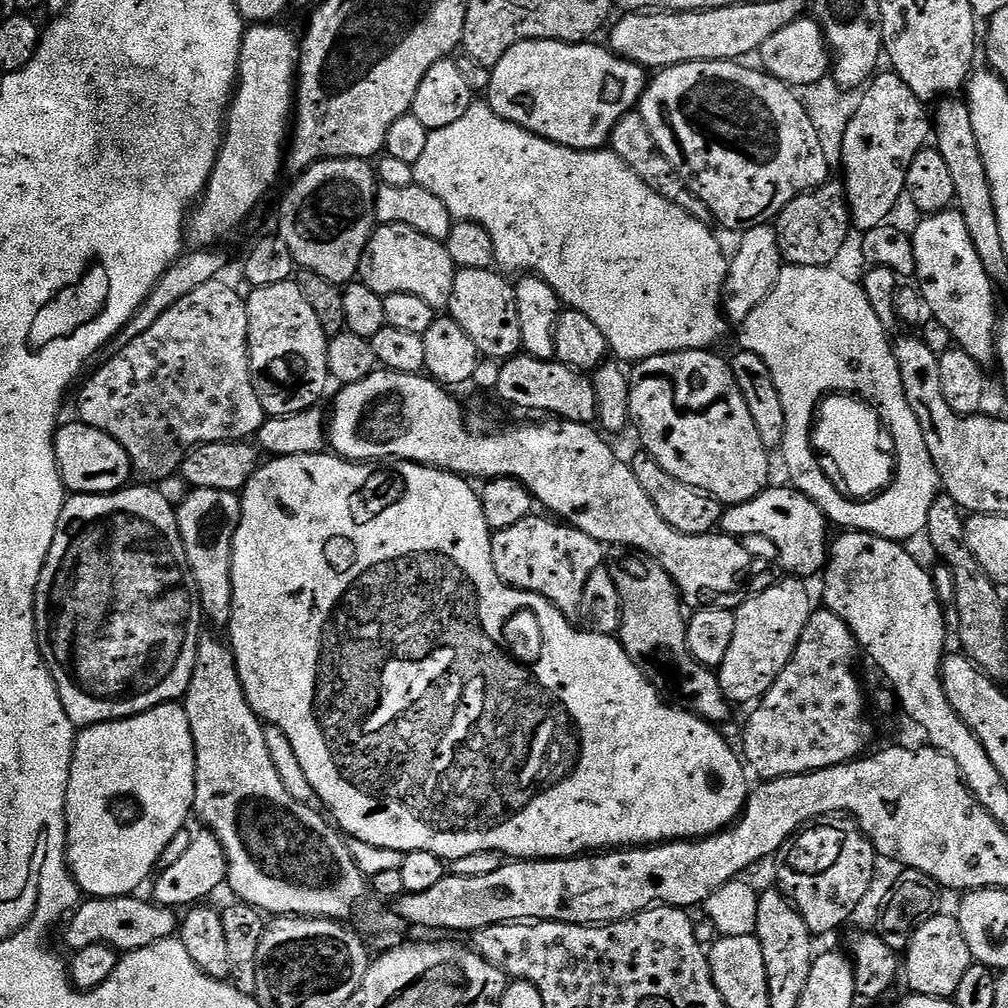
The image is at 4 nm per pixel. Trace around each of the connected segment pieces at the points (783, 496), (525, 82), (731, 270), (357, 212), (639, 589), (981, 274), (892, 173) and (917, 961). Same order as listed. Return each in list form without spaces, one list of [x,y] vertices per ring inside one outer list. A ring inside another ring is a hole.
[[[769,486],[759,492],[750,502],[733,504],[725,507],[724,517],[720,519],[719,531],[726,536],[745,538],[744,536],[761,536],[776,547],[776,556],[792,578],[819,577],[824,565],[828,563],[830,547],[830,521],[824,511],[794,486],[775,488]]]
[[[527,40],[506,50],[504,57],[491,70],[486,102],[503,120],[514,122],[527,132],[575,152],[603,149],[611,141],[618,121],[639,105],[649,81],[640,65],[622,59],[607,47],[599,48],[596,42],[567,44],[557,40]]]
[[[771,223],[759,224],[749,228],[747,232],[739,237],[740,245],[736,253],[731,253],[728,265],[728,277],[724,283],[724,298],[722,311],[733,325],[743,324],[746,318],[774,290],[778,282],[778,274],[782,267],[780,251],[778,250],[778,238],[775,227]]]
[[[323,160],[295,177],[296,185],[280,204],[278,234],[290,246],[290,254],[301,269],[322,274],[330,282],[344,286],[357,279],[360,259],[370,242],[376,223],[376,190],[378,177],[375,167],[367,160]]]
[[[619,546],[611,549],[606,560],[606,567],[610,578],[614,578],[614,586],[618,590],[620,599],[620,618],[618,621],[618,639],[626,654],[642,670],[645,678],[656,685],[657,689],[666,697],[667,703],[692,712],[695,716],[709,722],[721,722],[728,716],[730,705],[728,699],[722,694],[719,675],[713,669],[694,662],[690,650],[686,646],[686,612],[682,607],[680,591],[676,583],[654,561],[641,552],[633,552]]]
[[[959,210],[934,212],[923,217],[924,220],[910,232],[910,249],[912,260],[916,263],[918,287],[926,302],[930,302],[930,310],[935,323],[943,326],[951,335],[955,347],[966,350],[970,358],[974,358],[985,366],[996,359],[996,296],[992,280],[986,274],[986,266],[982,266],[982,258],[978,258],[978,250],[974,250],[974,242],[970,242],[970,230],[966,230],[966,222]]]
[[[882,72],[868,82],[842,139],[842,183],[848,195],[852,228],[860,234],[889,223],[888,215],[906,196],[907,168],[930,140],[930,112],[924,109],[925,101],[916,97],[897,72]]]
[[[933,914],[911,933],[908,944],[908,960],[903,961],[902,972],[908,975],[908,984],[917,996],[955,997],[958,982],[962,982],[962,974],[973,964],[972,955],[966,946],[966,938],[962,938],[960,923],[955,915],[940,916]]]

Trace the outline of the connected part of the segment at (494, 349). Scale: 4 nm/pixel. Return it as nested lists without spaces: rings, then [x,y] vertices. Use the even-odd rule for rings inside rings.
[[[459,269],[454,278],[454,294],[450,294],[447,311],[454,322],[470,334],[470,342],[480,352],[481,357],[497,362],[509,360],[521,351],[522,326],[518,326],[518,306],[516,290],[507,284],[499,271]]]

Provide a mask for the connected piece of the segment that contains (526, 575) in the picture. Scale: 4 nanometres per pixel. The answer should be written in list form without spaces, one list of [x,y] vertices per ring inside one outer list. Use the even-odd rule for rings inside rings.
[[[533,514],[522,518],[522,522],[514,522],[514,526],[493,531],[494,570],[498,570],[498,578],[504,584],[546,598],[562,615],[572,618],[575,612],[581,611],[586,578],[605,563],[606,548],[590,538],[590,534],[582,534],[582,530],[544,516]]]

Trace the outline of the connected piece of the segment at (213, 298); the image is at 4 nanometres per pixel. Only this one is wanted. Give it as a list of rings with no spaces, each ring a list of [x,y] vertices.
[[[221,278],[206,282],[206,286],[198,286],[198,290],[186,294],[186,298],[182,298],[179,302],[174,302],[174,306],[170,306],[170,310],[166,310],[166,314],[162,314],[162,318],[158,318],[158,322],[154,322],[154,326],[150,326],[150,330],[146,330],[146,334],[142,334],[142,338],[134,338],[134,342],[130,342],[130,346],[107,357],[103,361],[105,364],[92,377],[89,375],[79,385],[79,388],[81,387],[80,397],[76,400],[77,414],[75,414],[78,420],[85,423],[86,426],[102,430],[103,434],[114,438],[128,453],[132,471],[137,477],[140,475],[144,479],[141,481],[159,482],[177,475],[180,471],[180,462],[184,459],[185,454],[197,448],[198,445],[226,442],[227,440],[247,441],[249,438],[255,437],[265,422],[266,413],[262,402],[258,402],[258,394],[254,390],[250,358],[248,357],[248,305],[245,297],[239,296],[226,281],[227,279]]]

